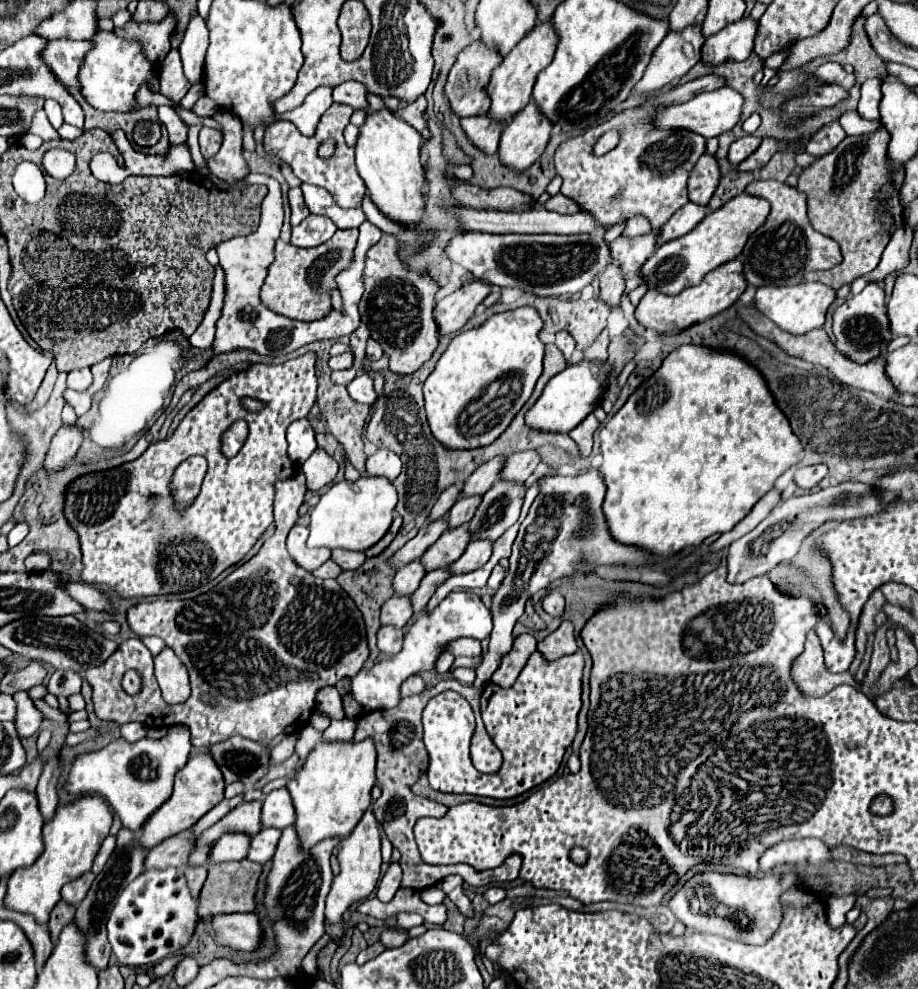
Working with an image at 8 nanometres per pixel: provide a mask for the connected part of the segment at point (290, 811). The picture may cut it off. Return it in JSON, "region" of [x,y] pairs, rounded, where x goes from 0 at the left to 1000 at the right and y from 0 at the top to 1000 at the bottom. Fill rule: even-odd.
{"region":[[[310,796],[295,800],[289,806],[284,828],[286,828],[286,836],[300,836],[300,838],[310,838],[321,832],[319,810]]]}

